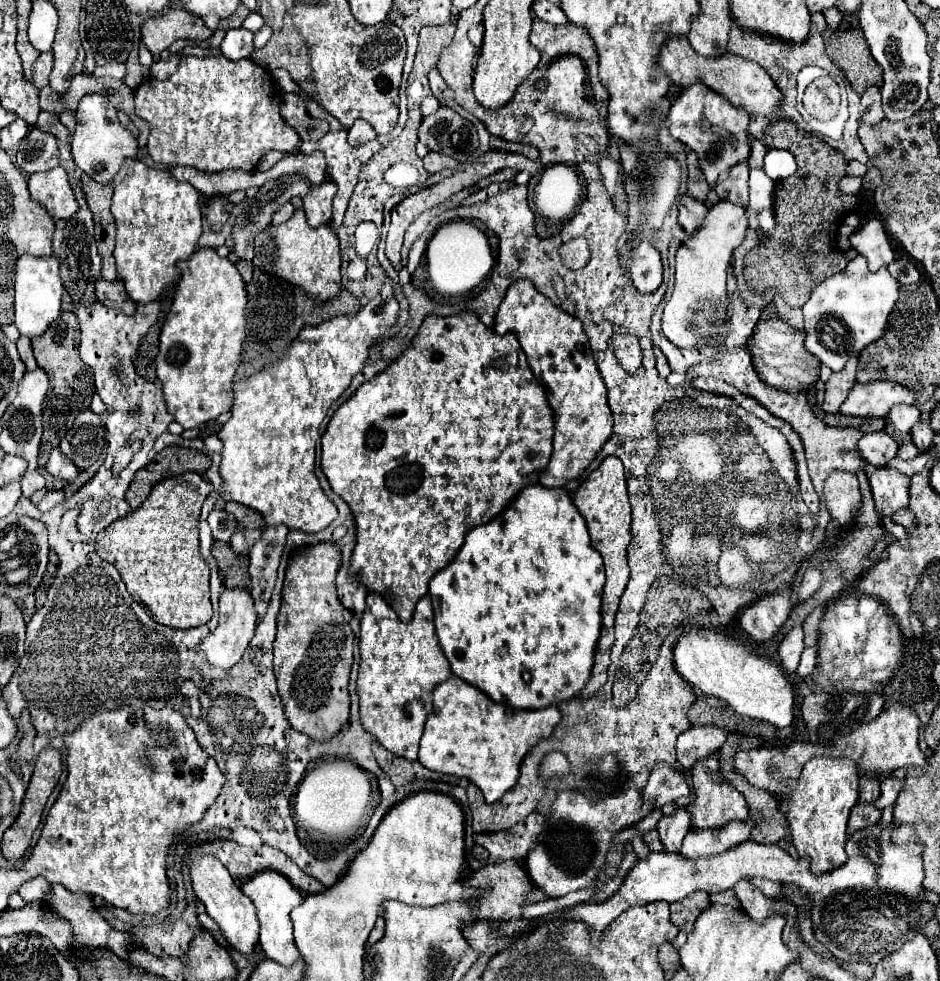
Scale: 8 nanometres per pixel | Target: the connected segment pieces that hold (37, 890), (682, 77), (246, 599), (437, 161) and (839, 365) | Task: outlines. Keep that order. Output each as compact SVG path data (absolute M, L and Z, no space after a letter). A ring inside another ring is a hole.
M43 877L29 879L29 881L25 881L25 883L19 887L19 895L21 895L23 901L27 901L27 903L43 899L49 891L51 891L51 885L49 885Z
M673 35L661 45L659 55L655 59L655 65L659 65L659 69L675 85L687 87L687 85L693 85L695 81L703 81L709 89L713 89L715 93L721 93L723 97L733 101L733 105L743 107L747 113L765 115L767 119L781 117L777 113L777 105L781 101L777 85L771 81L771 77L759 65L755 65L749 59L743 59L743 57L733 55L733 53L723 53L721 57L703 57L691 49L687 37Z
M235 587L235 589L225 589L221 599L219 599L219 625L217 629L203 639L201 649L205 651L205 657L211 665L221 667L221 669L231 669L241 657L247 645L251 643L255 635L255 625L257 625L257 613L253 609L253 599L247 589Z
M429 151L425 157L423 157L423 163L425 163L425 169L429 173L437 173L441 169L449 169L449 167L457 167L457 161L453 157L447 157L447 155L441 155L441 153L433 153Z
M857 255L841 273L819 283L811 291L809 301L801 307L805 321L805 347L831 371L841 371L849 359L849 351L859 355L869 343L885 333L887 317L897 301L897 291L899 283L891 277L887 267L871 273L867 269L867 259ZM827 327L833 333L827 333Z

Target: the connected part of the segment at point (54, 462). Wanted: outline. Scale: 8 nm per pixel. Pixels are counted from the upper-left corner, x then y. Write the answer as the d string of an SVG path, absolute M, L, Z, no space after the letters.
M53 449L49 455L49 463L47 463L47 471L55 477L61 477L65 481L73 481L79 475L79 469L67 459L63 457L61 449Z

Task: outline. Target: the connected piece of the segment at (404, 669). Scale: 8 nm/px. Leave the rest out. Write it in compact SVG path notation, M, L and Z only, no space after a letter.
M369 593L367 607L361 617L359 649L361 663L357 675L357 695L361 725L387 751L415 761L423 725L431 713L431 691L435 685L451 677L449 661L437 643L431 597L421 597L413 621L403 623L381 595Z

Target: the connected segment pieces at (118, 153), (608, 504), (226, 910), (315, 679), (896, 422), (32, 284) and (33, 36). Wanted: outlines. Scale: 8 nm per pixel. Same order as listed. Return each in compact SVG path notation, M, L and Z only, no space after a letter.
M85 95L79 101L75 115L77 115L77 129L71 137L75 165L95 181L111 183L113 175L121 169L123 161L127 157L137 155L137 139L131 135L131 131L127 131L119 123L117 109L111 103L107 103L103 95Z
M607 457L603 463L581 483L573 497L575 507L583 515L583 519L589 525L589 535L591 535L591 545L601 553L605 561L605 573L607 581L603 587L603 605L601 605L601 617L603 617L603 627L601 627L601 637L595 649L595 665L591 671L589 681L581 689L581 697L591 697L605 681L607 681L607 667L609 667L609 653L613 645L613 617L617 613L619 599L627 587L627 575L629 575L629 565L627 565L627 545L631 541L631 507L629 507L629 497L627 497L627 485L625 485L625 475L623 475L623 463L617 457Z
M199 855L191 861L189 865L189 877L191 877L191 887L197 895L197 899L205 905L209 917L221 927L223 937L227 943L237 949L241 955L251 955L257 949L259 943L259 919L257 919L257 909L249 897L241 893L241 889L235 885L233 877L225 869L225 865L213 857L213 855Z
M319 543L297 553L285 573L283 599L277 617L277 639L273 643L275 653L275 677L277 689L285 707L285 715L295 731L301 731L315 741L331 739L341 725L349 719L349 673L353 665L353 631L343 619L343 605L337 599L335 575L341 565L339 549L333 543Z
M895 405L889 413L887 413L887 421L893 425L893 429L901 431L901 433L909 433L911 427L915 425L915 421L919 419L919 409L913 405Z
M21 255L17 261L15 271L15 325L21 331L21 335L33 339L43 335L47 325L55 321L61 313L61 297L65 289L59 281L59 261L55 255L49 257L33 257L33 255Z
M45 1L33 3L33 11L29 15L29 41L37 51L51 51L53 39L55 39L55 29L57 29L57 13L51 7L47 7Z

